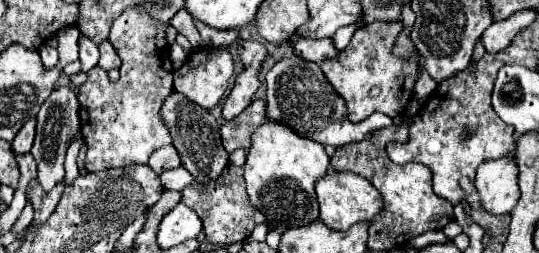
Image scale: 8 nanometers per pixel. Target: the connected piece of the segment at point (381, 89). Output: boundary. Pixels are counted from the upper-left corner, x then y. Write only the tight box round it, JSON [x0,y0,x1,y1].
[320,22,416,122]

